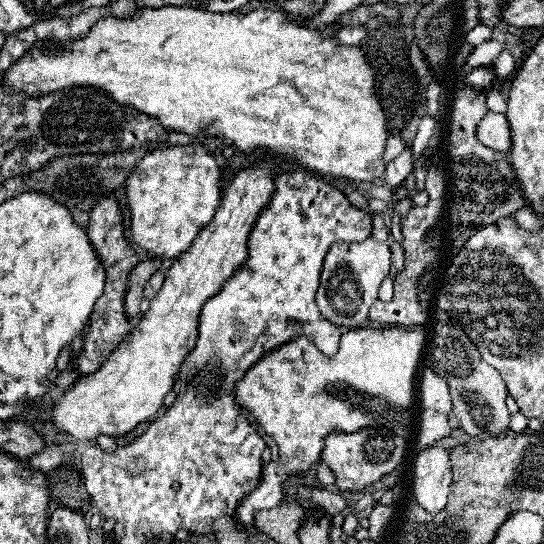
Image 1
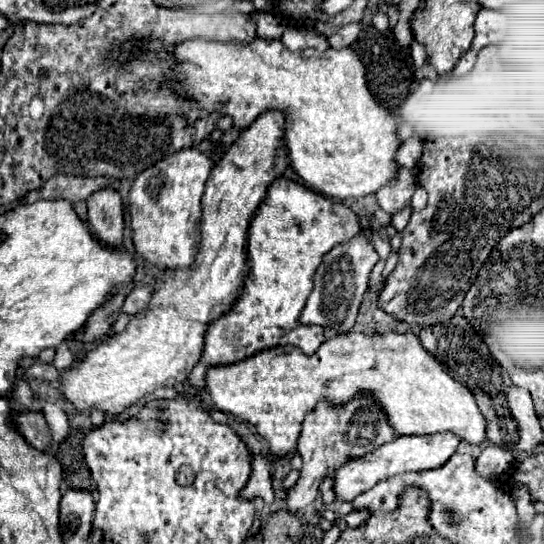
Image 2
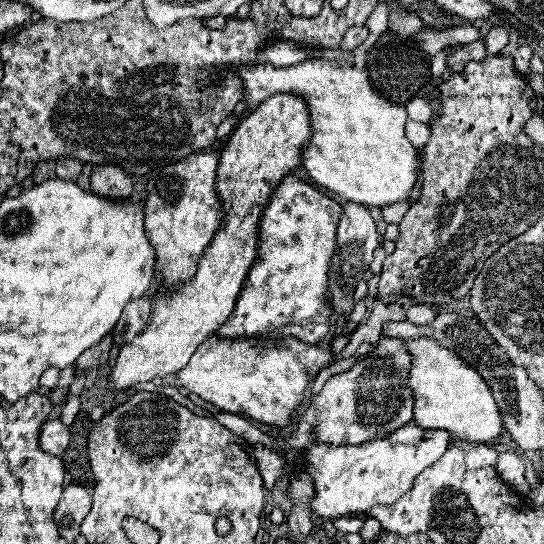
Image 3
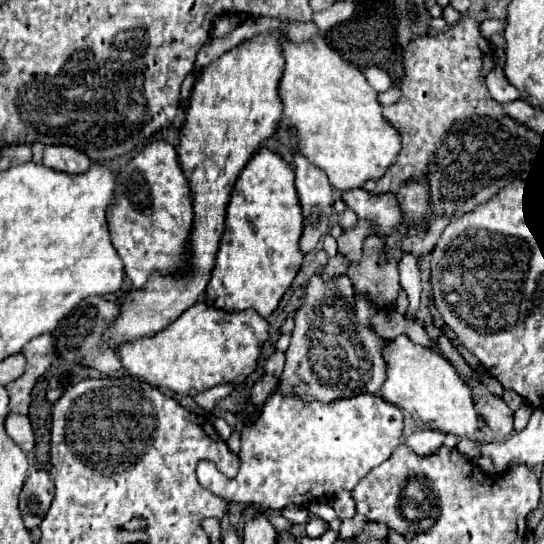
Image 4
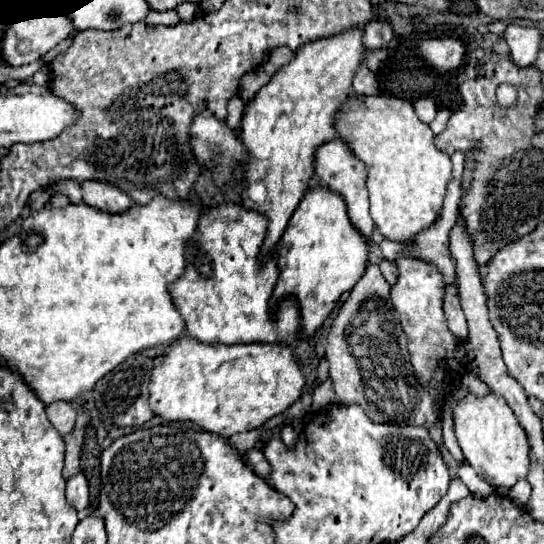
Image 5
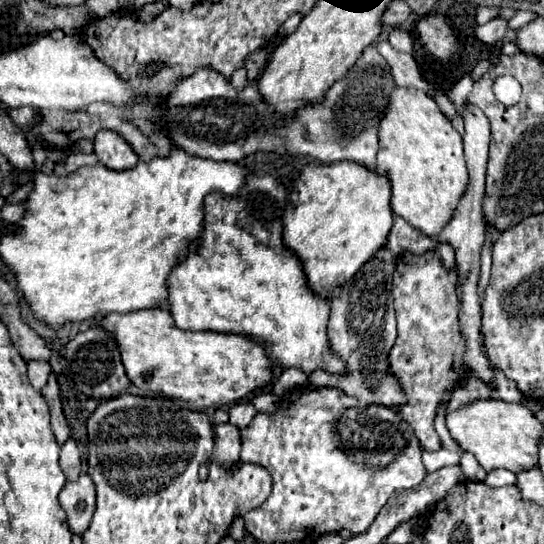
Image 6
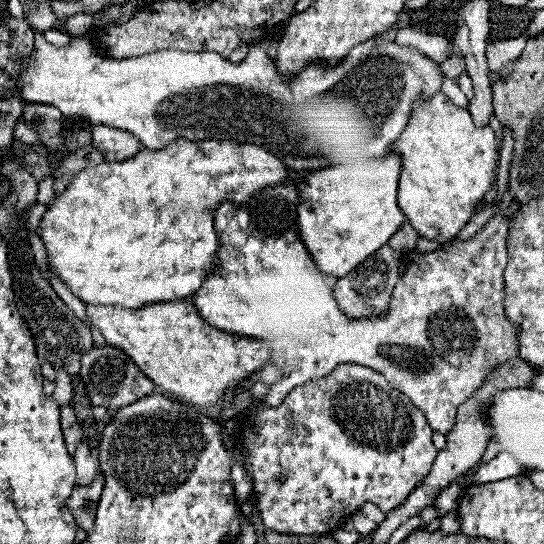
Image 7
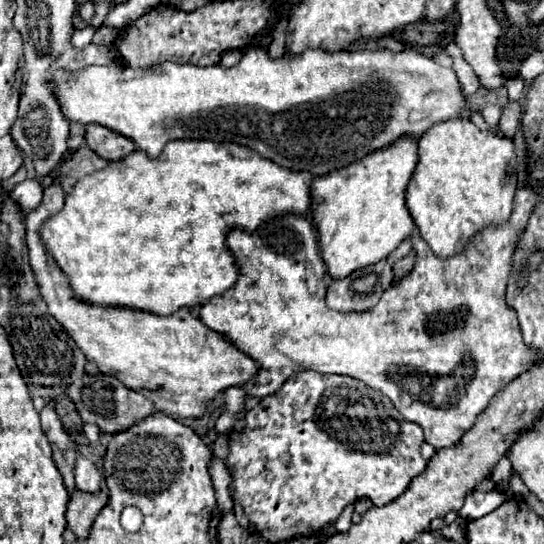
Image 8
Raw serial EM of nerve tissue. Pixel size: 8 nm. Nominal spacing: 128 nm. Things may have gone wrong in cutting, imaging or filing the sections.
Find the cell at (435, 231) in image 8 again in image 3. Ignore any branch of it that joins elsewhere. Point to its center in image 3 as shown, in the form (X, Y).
(359, 153)

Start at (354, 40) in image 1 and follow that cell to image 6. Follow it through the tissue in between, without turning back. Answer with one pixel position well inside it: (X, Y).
(399, 11)

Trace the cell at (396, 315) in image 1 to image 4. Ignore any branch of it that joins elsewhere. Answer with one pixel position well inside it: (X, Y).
(458, 150)

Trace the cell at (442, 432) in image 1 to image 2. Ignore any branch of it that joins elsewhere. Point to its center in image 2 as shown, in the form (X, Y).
(410, 454)

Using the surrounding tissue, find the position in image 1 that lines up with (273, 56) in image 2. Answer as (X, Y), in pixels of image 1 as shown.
(284, 47)

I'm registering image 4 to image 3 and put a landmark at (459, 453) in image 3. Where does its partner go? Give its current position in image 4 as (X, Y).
(416, 434)

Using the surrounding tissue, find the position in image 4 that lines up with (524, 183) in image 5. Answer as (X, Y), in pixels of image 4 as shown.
(489, 146)

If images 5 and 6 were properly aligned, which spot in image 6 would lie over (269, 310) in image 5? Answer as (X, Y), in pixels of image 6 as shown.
(261, 289)

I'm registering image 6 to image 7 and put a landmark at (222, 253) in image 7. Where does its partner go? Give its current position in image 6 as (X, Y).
(212, 260)

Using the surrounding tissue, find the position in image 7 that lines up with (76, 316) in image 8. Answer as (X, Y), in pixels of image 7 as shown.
(92, 301)

